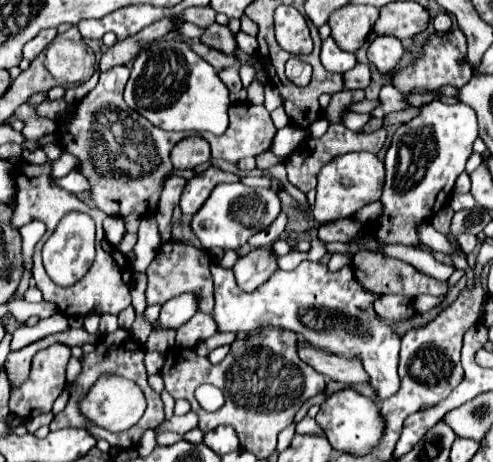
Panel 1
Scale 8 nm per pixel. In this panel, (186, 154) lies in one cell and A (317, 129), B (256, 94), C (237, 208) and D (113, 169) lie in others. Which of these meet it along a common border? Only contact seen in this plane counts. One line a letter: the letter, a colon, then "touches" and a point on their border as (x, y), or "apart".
A: apart
B: apart
C: apart
D: touches (172, 150)

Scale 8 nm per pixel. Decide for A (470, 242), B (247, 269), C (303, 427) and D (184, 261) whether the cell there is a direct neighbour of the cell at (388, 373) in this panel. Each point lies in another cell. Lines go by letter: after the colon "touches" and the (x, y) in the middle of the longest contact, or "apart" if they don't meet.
A: apart
B: touches (239, 287)
C: apart
D: touches (213, 287)

